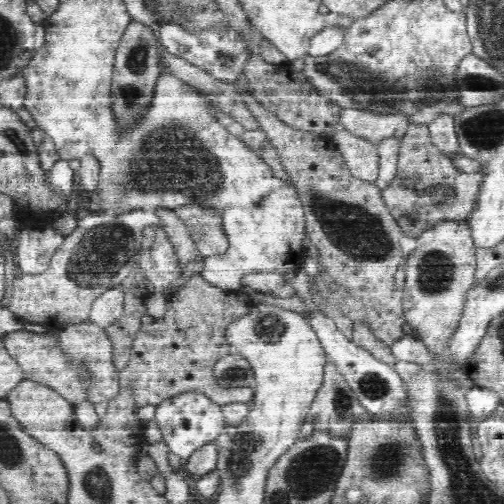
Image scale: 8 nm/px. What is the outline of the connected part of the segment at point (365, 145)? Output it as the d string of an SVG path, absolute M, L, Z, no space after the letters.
M340 125L331 136L350 172L360 181L375 182L379 175L377 145L358 138Z

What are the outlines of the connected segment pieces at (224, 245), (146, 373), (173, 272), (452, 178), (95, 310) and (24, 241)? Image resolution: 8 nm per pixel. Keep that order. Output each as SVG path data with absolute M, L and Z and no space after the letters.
M186 204L185 207L176 207L173 211L186 223L198 255L204 260L208 256L226 255L229 241L223 232L219 215L214 210L207 210L199 204Z
M201 274L192 276L178 291L167 296L166 308L168 310L164 317L140 327L133 342L128 367L119 372L119 385L130 386L133 382L132 387L136 389L133 393L136 396L138 408L146 404L160 404L166 398L181 395L182 392L201 392L219 405L232 402L250 404L254 396L254 389L243 387L244 390L242 388L234 390L218 386L214 379L214 363L220 357L232 353L231 346L225 340L227 324L230 324L235 318L246 316L248 310L254 307L250 301L240 298L236 290L214 286L208 283Z
M150 225L144 229L138 260L138 266L153 282L156 293L163 293L183 274L177 250L174 249L172 242L165 234L165 229L160 225Z
M408 126L399 142L396 176L390 186L382 190L381 197L403 235L417 239L440 221L456 218L466 222L477 204L484 176L484 170L462 172L449 156L434 146L427 126Z
M120 284L94 300L89 321L100 328L109 327L122 317L126 293Z
M24 226L18 236L20 244L13 260L21 273L39 274L47 270L54 252L64 243L65 236L52 226Z

